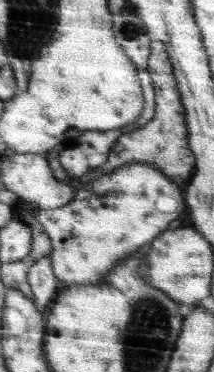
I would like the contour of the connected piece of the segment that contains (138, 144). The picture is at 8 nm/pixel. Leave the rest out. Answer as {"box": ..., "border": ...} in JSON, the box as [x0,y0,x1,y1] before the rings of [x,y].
{"box":[48,41,198,190],"border":[[[152,41],[152,60],[150,61],[150,73],[152,74],[156,88],[157,116],[150,124],[127,134],[127,138],[122,137],[115,146],[110,161],[94,172],[90,172],[79,178],[70,176],[67,169],[55,157],[48,158],[55,176],[63,182],[69,182],[77,190],[96,182],[98,178],[111,174],[127,166],[129,163],[153,163],[153,166],[159,167],[161,171],[168,174],[181,187],[186,187],[195,177],[198,166],[197,155],[189,143],[189,120],[187,110],[184,105],[184,98],[180,91],[180,83],[176,77],[176,66],[173,64],[172,57],[169,54],[168,46],[165,41]]]}

